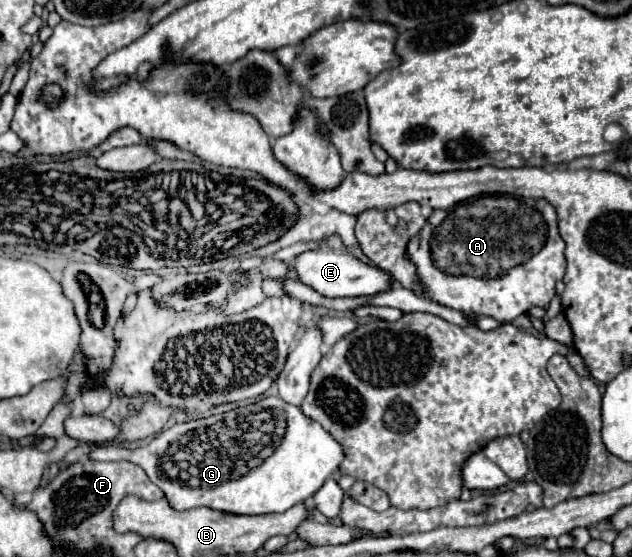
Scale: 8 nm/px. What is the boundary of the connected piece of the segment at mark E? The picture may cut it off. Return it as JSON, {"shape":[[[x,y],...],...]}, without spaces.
{"shape":[[[310,250],[304,252],[296,258],[294,268],[300,276],[300,282],[304,282],[306,286],[314,288],[316,292],[320,292],[322,296],[328,298],[338,298],[338,296],[350,296],[350,298],[358,298],[358,296],[374,296],[380,292],[386,292],[394,286],[394,278],[390,272],[376,268],[372,264],[362,262],[360,258],[348,254],[348,252],[326,252],[326,250]]]}

